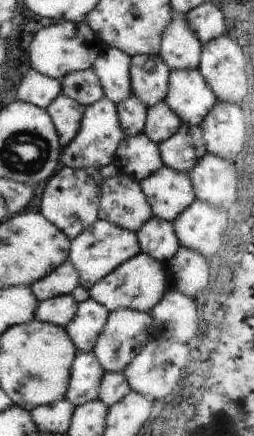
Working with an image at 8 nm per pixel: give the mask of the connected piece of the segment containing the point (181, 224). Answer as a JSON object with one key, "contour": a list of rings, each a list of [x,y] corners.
{"contour":[[[196,201],[173,222],[175,232],[182,247],[212,258],[230,222],[229,211],[214,207],[206,202]]]}

